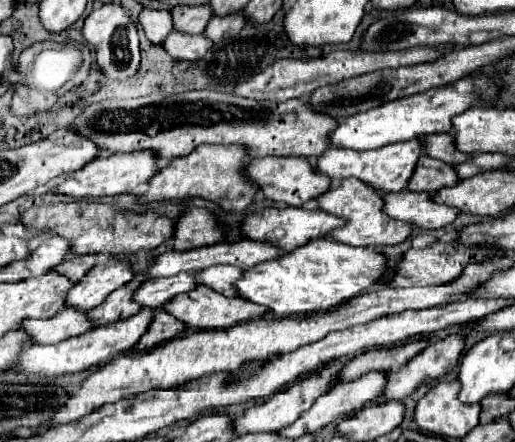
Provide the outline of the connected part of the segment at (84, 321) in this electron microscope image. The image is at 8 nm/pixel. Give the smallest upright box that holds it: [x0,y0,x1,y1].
[22,309,92,345]

